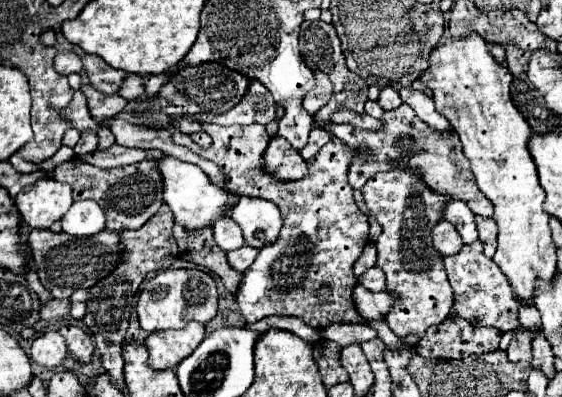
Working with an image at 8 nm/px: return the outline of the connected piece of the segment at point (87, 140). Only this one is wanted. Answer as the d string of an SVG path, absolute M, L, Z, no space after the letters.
M87 131L87 133L81 133L81 139L79 139L79 143L75 145L73 151L75 151L77 157L81 157L81 155L91 153L95 149L97 149L97 137L93 137L93 133Z

